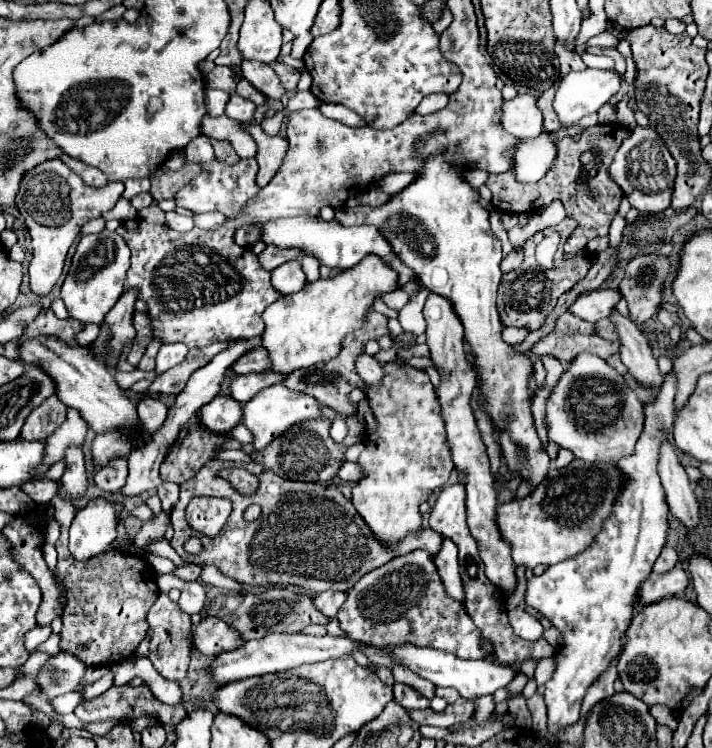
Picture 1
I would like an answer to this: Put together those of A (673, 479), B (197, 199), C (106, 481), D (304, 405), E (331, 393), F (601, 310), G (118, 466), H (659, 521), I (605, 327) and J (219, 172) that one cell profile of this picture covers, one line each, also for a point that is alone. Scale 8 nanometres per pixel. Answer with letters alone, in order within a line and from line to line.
A
B J
C G
D
E
F
H
I

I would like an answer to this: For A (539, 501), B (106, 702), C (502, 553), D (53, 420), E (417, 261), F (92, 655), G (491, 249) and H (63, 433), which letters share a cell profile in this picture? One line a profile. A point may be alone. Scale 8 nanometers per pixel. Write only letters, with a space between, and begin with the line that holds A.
A
B
C
D
E G
F
H

